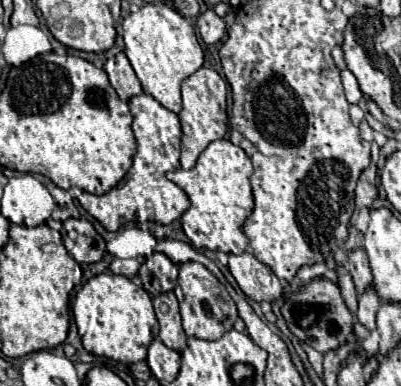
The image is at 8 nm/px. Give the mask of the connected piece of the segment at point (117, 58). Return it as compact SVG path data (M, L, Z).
M123 52L111 56L111 58L105 62L103 68L105 68L107 76L109 76L111 86L117 90L117 94L119 94L121 100L127 102L127 100L131 100L133 96L137 96L137 94L143 92L143 90L141 90L141 84L139 84L139 80L137 80L137 76L135 76L135 72L133 72L133 68L131 68L131 62L127 60L127 56L125 56Z

